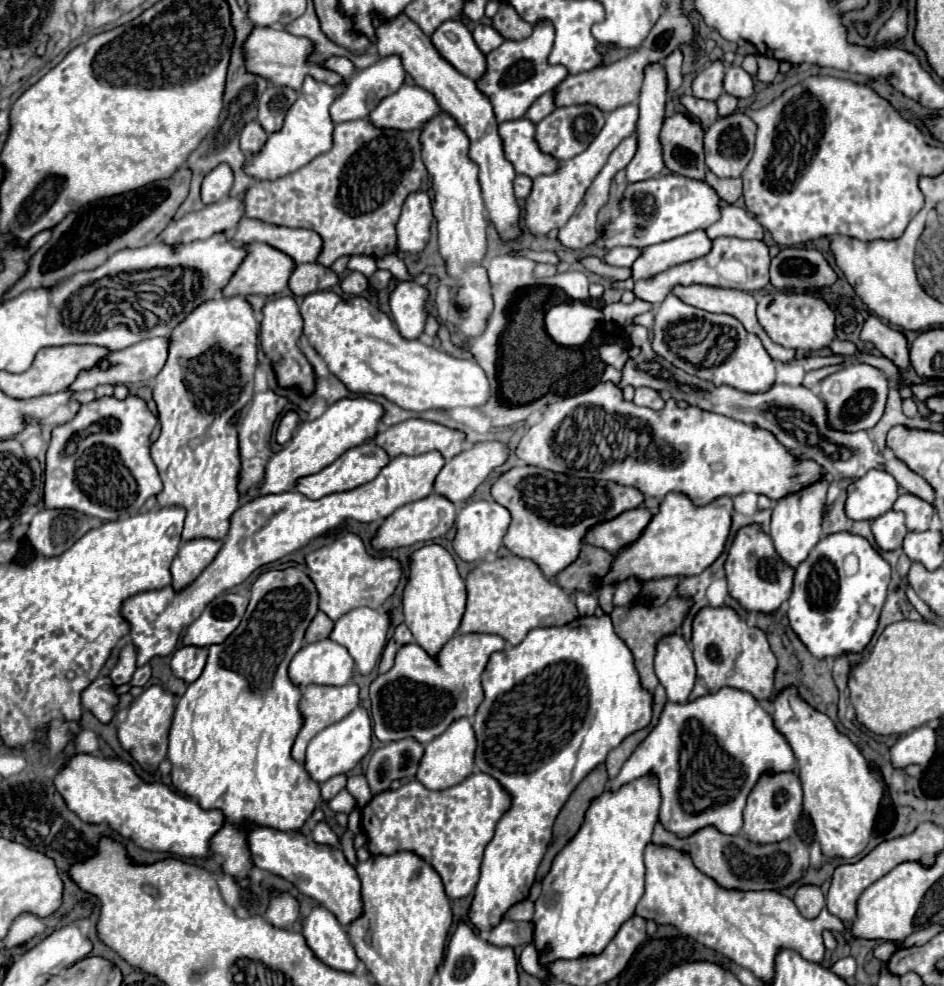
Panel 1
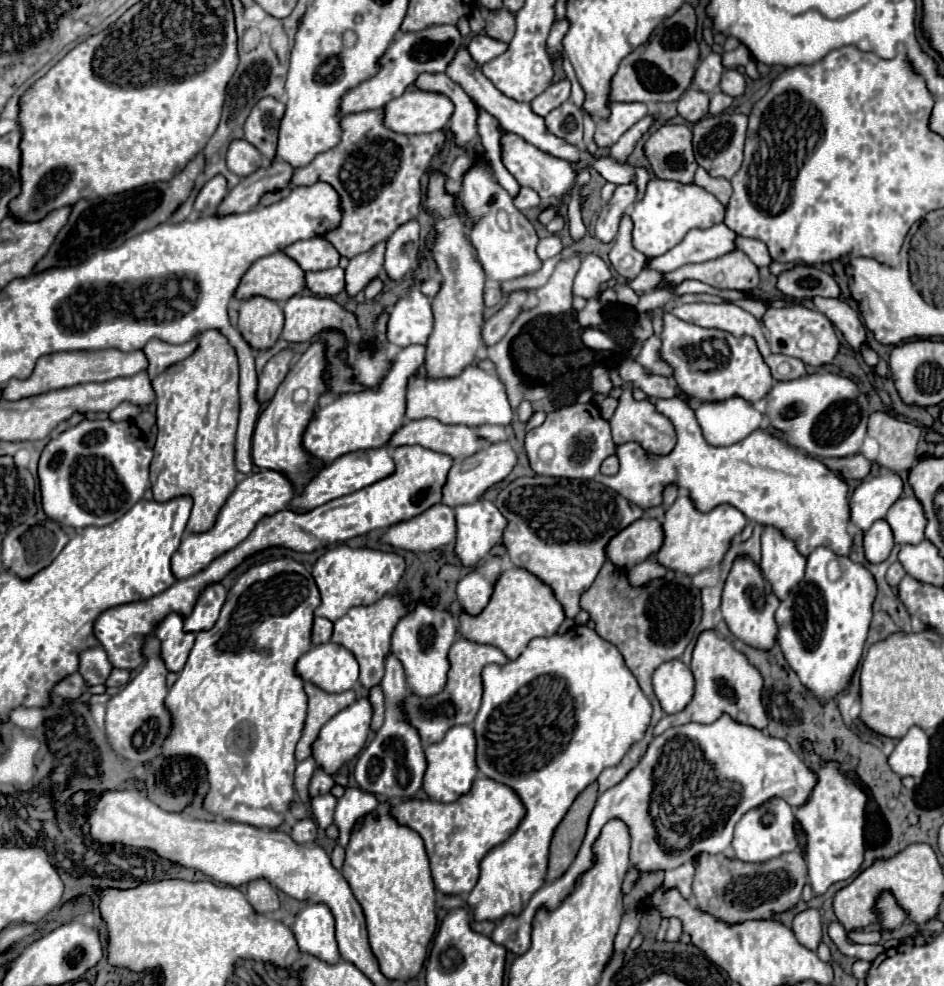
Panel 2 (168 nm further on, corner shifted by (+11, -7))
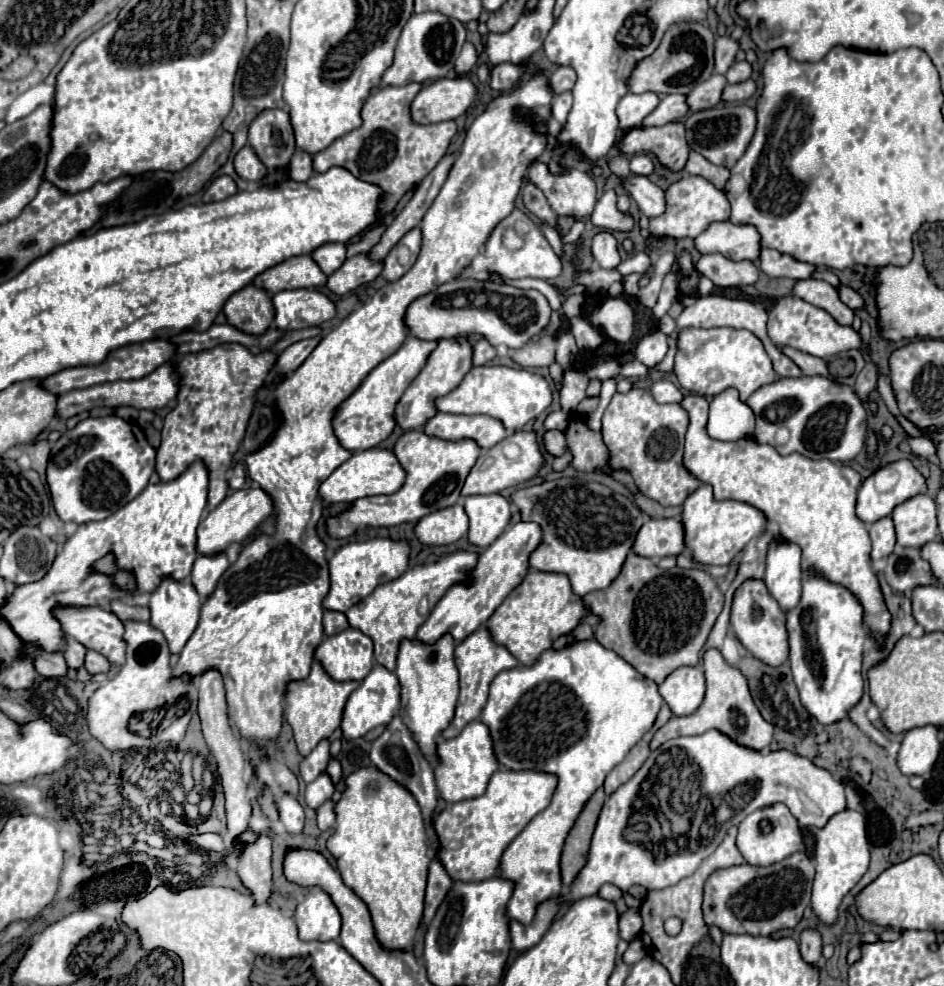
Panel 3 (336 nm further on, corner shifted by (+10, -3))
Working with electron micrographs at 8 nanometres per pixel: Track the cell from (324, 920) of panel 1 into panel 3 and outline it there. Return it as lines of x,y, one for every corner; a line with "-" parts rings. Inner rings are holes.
311,889
297,905
295,923
303,941
337,941
341,931
341,915
331,897
321,889

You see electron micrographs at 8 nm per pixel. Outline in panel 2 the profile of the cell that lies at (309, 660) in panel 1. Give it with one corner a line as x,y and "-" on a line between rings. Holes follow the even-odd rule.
322,643
312,647
298,659
296,671
304,681
312,681
328,693
342,693
358,681
358,661
338,643

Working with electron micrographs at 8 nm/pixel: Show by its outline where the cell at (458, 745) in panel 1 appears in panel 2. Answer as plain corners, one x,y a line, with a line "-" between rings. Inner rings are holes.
468,725
452,727
440,743
426,745
424,753
428,759
428,769
424,775
424,791
428,793
430,799
440,801
440,803
454,803
458,797
466,795
472,789
472,783
478,775
478,767
476,767
476,759
474,759
476,739
474,739
472,727
468,727

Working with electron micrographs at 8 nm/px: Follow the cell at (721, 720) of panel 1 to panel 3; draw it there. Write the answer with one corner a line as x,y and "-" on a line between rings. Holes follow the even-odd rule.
719,729
667,741
651,751
643,767
607,797
591,839
587,863
569,887
569,893
539,903
535,919
529,925
509,923
513,947
527,951
537,945
565,903
597,893
603,883
613,883
623,891
631,885
643,885
647,891
675,885
679,879
691,875
745,815
777,801
785,803
803,827
823,827
831,815
847,807
843,783
835,781
827,769
789,749
757,751
739,745
-
697,761
725,761
725,769
719,767
719,779
713,779
711,773
709,785
717,783
715,789
705,787
703,771
711,769
701,769
-
709,823
711,837
703,837
-
645,827
653,837
645,837

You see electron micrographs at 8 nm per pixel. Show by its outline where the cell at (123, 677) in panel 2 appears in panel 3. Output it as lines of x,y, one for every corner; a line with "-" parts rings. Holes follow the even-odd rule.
87,651
87,657
85,657
85,669
89,671
89,673
107,673
109,669
111,669
111,663
103,657
103,655
99,655
97,651

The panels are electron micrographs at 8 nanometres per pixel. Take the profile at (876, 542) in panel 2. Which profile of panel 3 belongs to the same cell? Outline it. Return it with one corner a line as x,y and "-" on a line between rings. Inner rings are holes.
883,517
883,519
875,521
875,523
871,523
869,535
871,535
871,543
873,543
873,551
871,551
873,561
883,559
883,557
893,553
895,527
893,527
893,521
889,517

